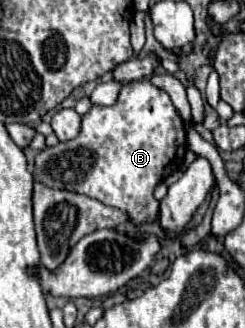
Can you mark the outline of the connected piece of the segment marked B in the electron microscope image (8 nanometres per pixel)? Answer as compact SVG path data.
M136 80L136 82L128 82L128 84L122 86L122 92L120 92L118 102L116 102L114 106L92 106L90 112L82 116L82 130L80 130L80 134L78 134L74 140L60 142L60 144L56 144L56 146L46 148L44 152L40 152L40 154L36 156L36 172L34 172L34 178L36 178L38 182L50 186L50 188L72 190L72 192L78 192L78 194L96 198L96 200L100 200L100 202L106 204L106 206L114 206L114 208L126 212L126 214L130 216L130 222L132 222L134 226L140 226L140 224L144 224L144 222L154 224L154 222L158 222L158 202L156 202L156 198L154 198L152 192L154 192L156 184L160 184L166 176L170 176L172 172L180 170L182 160L184 160L184 154L186 154L186 132L184 132L184 122L182 122L180 114L176 112L176 108L174 108L170 96L168 96L166 92L158 90L156 86L152 86L150 80Z

